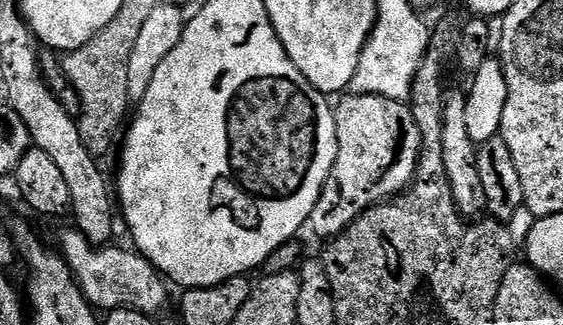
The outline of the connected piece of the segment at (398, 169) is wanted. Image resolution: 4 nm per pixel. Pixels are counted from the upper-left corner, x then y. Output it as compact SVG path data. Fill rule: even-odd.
M366 93L345 95L338 101L341 102L336 102L333 111L337 132L335 163L307 222L314 235L324 239L338 237L363 210L370 209L390 194L396 195L408 189L413 184L421 158L419 127L406 102ZM388 169L390 190L385 185L377 185Z

